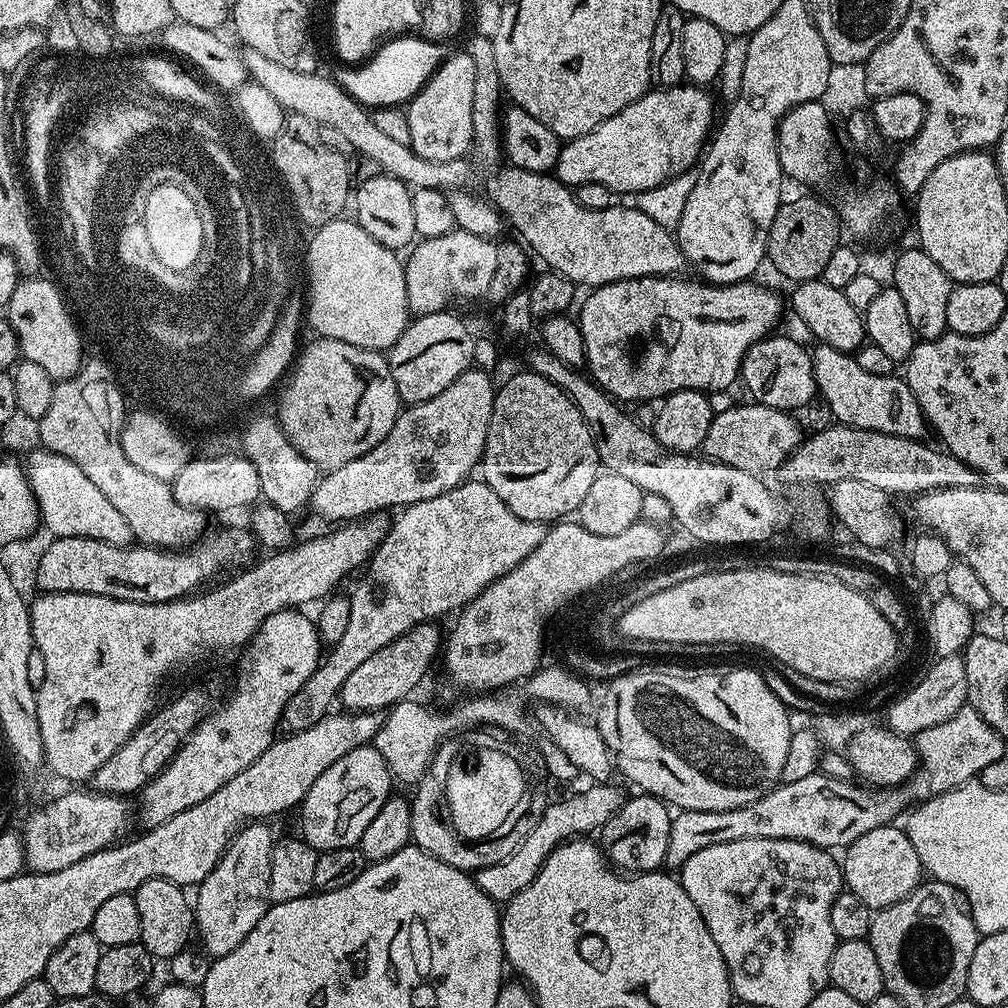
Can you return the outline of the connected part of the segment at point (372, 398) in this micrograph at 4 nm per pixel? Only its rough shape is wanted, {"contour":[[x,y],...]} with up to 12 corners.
{"contour":[[303,345],[280,429],[320,470],[374,450],[402,411],[387,359]]}

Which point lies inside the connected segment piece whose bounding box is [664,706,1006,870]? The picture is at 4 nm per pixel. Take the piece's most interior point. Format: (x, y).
(824, 811)

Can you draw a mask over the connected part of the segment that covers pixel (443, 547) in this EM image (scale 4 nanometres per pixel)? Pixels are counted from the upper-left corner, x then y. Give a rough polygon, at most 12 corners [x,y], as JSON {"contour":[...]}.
{"contour":[[472,478],[399,509],[346,634],[282,717],[301,732],[382,646],[455,613],[546,528]]}

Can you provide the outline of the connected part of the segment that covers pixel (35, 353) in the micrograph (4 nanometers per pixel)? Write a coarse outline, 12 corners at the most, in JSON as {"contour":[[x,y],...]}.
{"contour":[[16,287],[6,319],[19,355],[57,382],[86,360],[67,303],[34,308]]}

